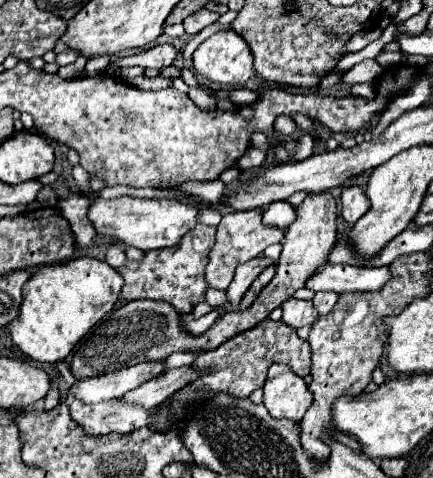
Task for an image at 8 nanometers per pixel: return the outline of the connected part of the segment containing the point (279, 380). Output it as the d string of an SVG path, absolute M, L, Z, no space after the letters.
M274 363L268 369L264 385L264 405L274 419L302 421L306 409L312 405L312 393L304 379L288 365Z

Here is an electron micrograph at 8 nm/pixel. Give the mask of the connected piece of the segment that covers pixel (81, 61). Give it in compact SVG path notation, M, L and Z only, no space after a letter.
M78 57L74 63L70 63L66 67L60 67L58 69L58 75L60 77L66 77L66 79L72 79L72 77L76 77L84 69L84 65L86 65L86 59L84 57Z

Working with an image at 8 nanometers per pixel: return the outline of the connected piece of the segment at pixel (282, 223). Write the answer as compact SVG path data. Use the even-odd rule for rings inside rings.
M276 201L264 209L264 223L272 225L272 227L286 229L294 217L296 217L294 207L288 205L286 201Z

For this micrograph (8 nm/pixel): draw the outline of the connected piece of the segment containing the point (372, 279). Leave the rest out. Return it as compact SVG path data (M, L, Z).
M326 263L316 269L306 281L306 289L318 293L318 291L378 291L388 281L390 271L388 267L354 267L354 265L332 265Z

